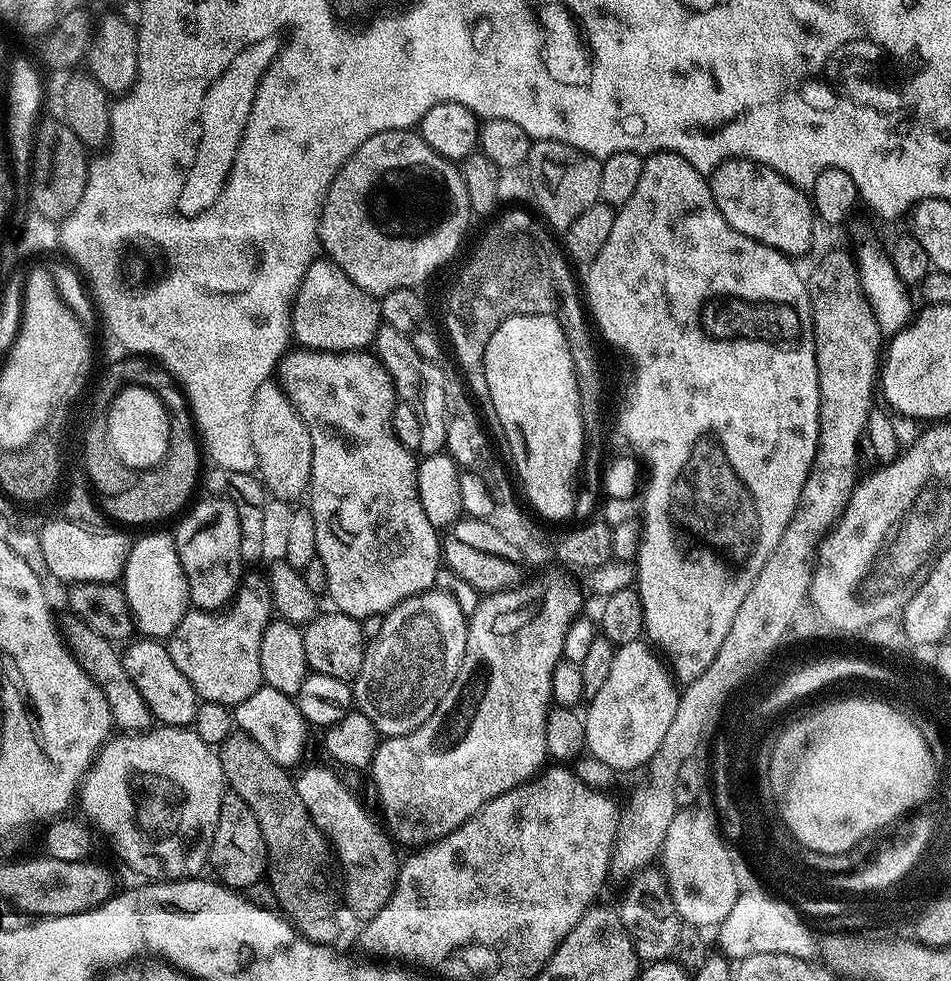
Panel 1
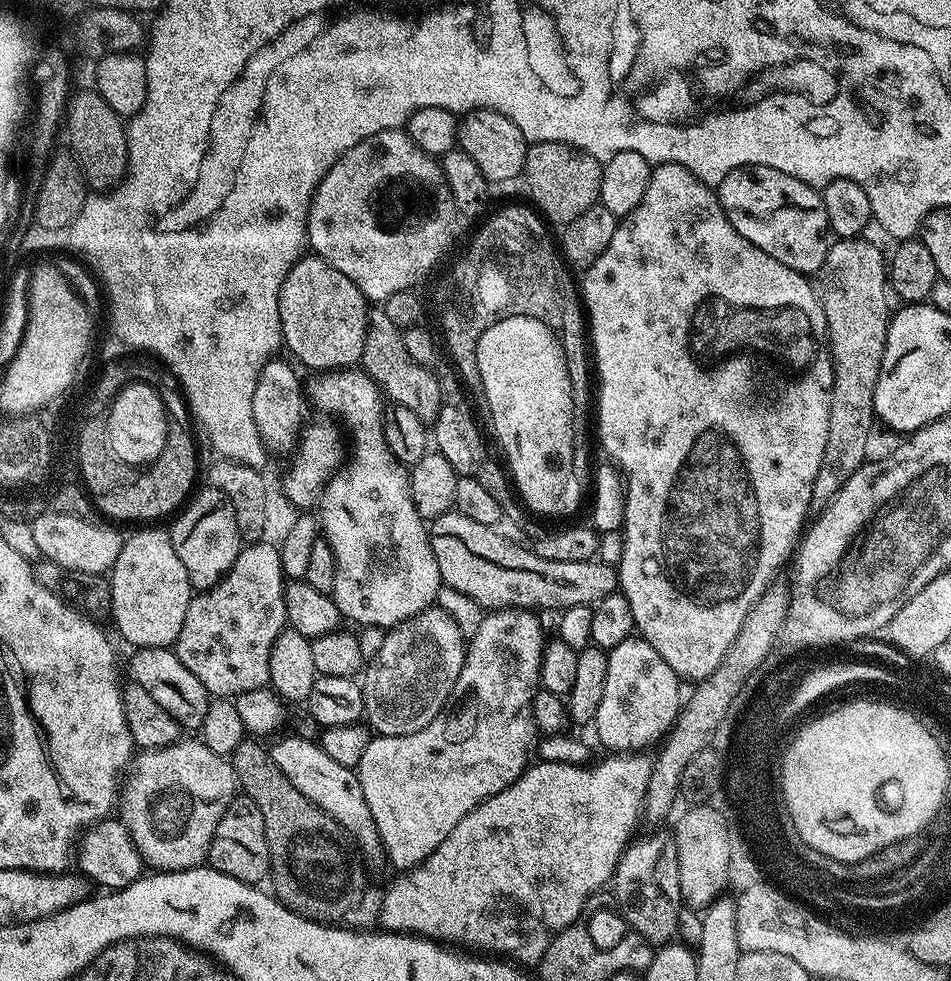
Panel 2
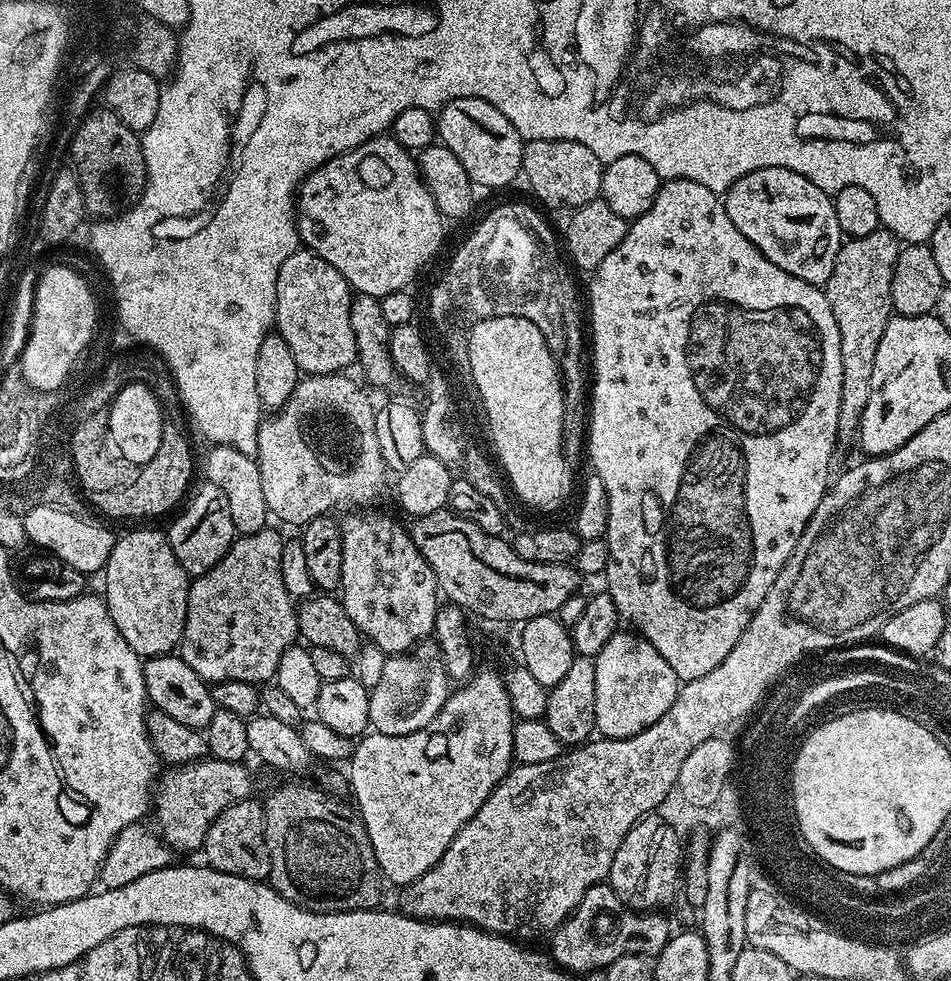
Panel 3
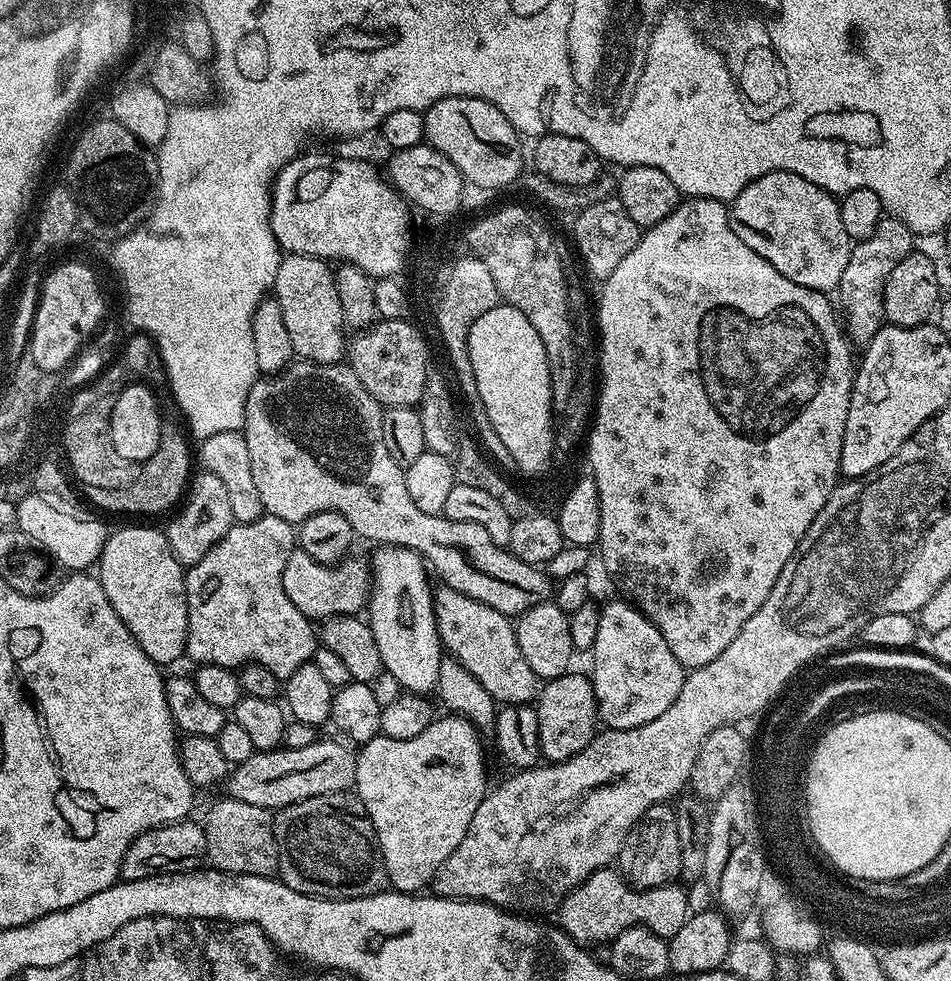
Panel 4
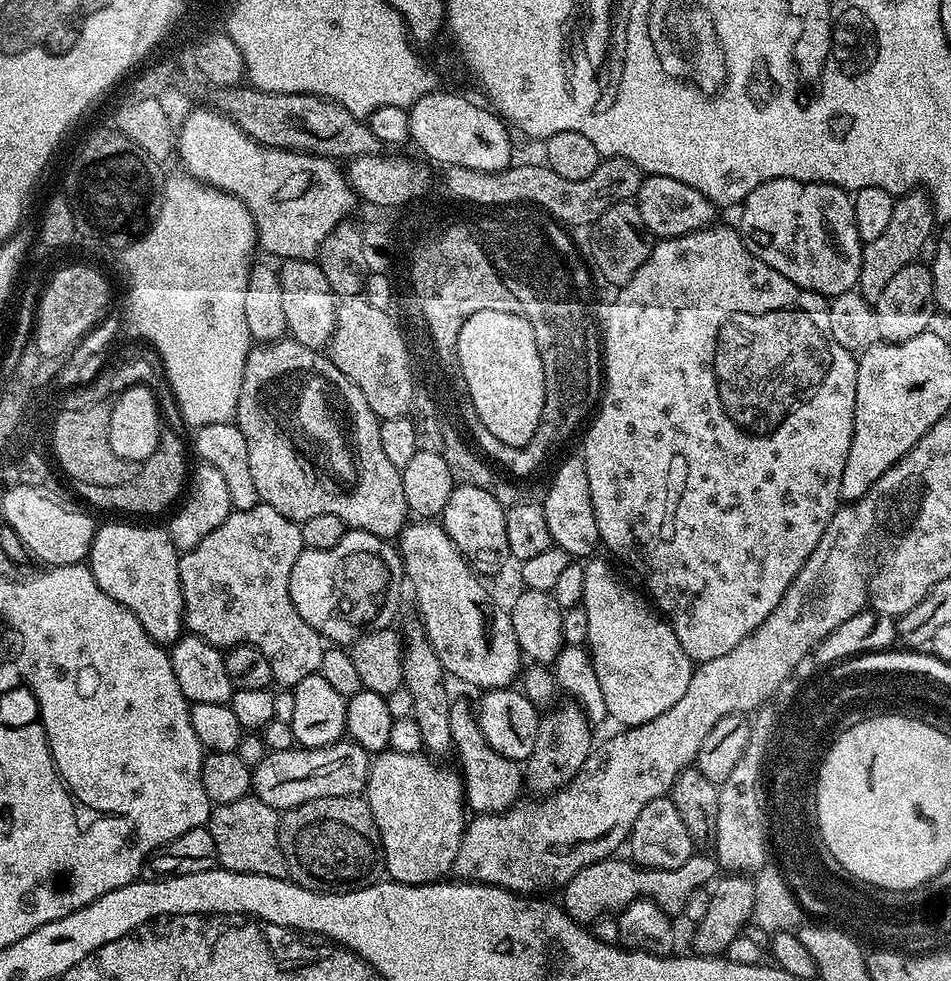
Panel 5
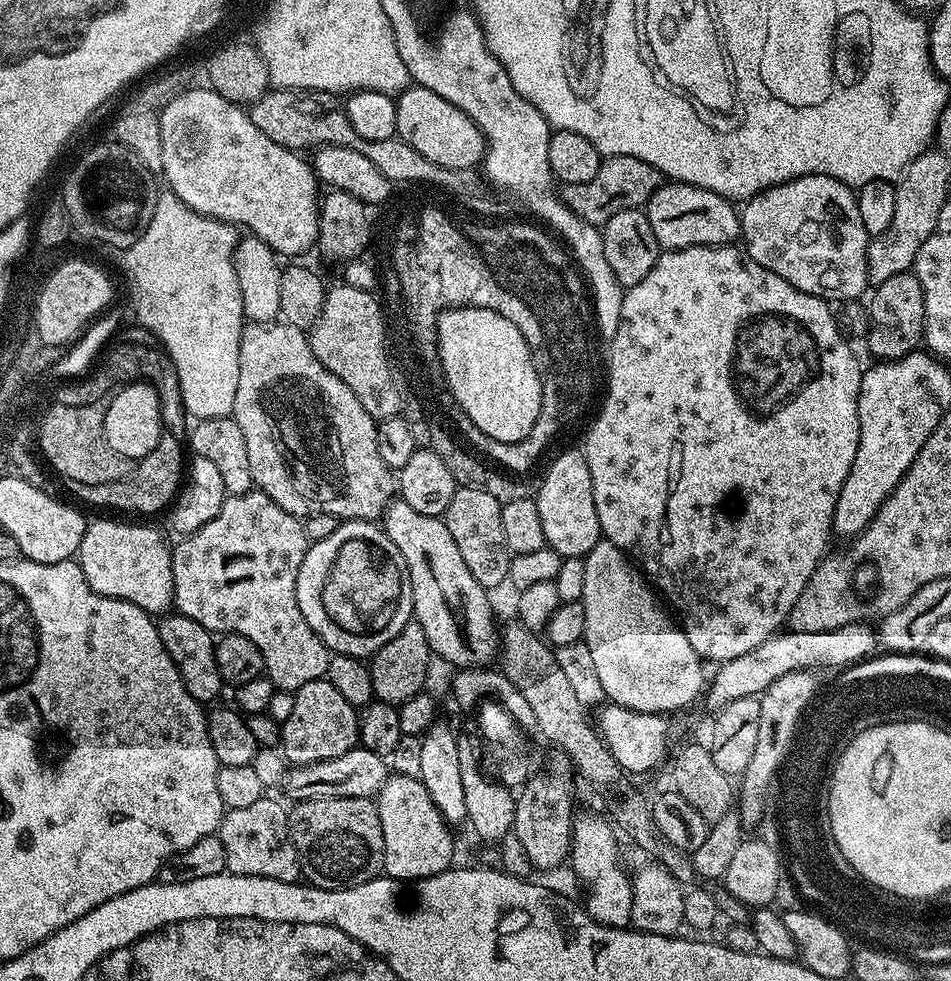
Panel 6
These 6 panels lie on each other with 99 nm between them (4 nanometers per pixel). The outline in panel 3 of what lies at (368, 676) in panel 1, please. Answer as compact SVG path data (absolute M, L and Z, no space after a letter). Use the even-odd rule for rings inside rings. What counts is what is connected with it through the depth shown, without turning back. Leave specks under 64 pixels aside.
M429 638L407 654L392 654L382 666L378 686L370 689L370 718L372 732L387 736L405 736L422 730L442 710L450 695L450 679L444 658L435 639ZM449 686L449 688L448 688Z

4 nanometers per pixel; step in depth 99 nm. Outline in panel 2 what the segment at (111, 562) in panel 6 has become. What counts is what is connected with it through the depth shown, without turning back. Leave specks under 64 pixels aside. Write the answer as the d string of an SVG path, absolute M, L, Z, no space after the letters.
M144 526L141 532L136 532L125 539L122 550L110 570L112 585L112 615L116 620L116 628L120 636L133 649L142 648L172 648L178 634L182 630L182 621L186 619L186 610L190 606L194 589L186 574L186 566L174 554L174 542L167 531L160 526Z

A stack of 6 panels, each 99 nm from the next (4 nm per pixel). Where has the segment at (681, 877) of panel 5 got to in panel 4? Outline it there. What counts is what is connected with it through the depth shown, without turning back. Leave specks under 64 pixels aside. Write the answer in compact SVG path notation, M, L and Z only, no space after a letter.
M609 866L594 870L560 903L558 924L575 944L593 946L607 945L624 928L637 926L670 938L682 930L689 915L687 887L673 882L657 888L633 888L615 867Z

